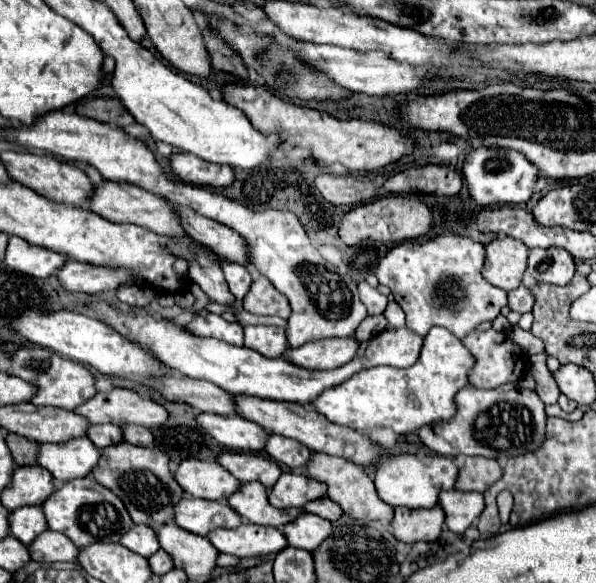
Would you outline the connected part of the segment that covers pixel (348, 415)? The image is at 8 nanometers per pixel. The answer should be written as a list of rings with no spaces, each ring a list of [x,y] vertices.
[[[432,327],[424,337],[424,347],[412,367],[370,367],[358,371],[336,387],[322,391],[312,407],[336,425],[356,431],[370,427],[388,427],[398,435],[418,431],[420,427],[450,419],[456,413],[454,395],[468,385],[468,373],[474,365],[470,351],[444,327]]]

